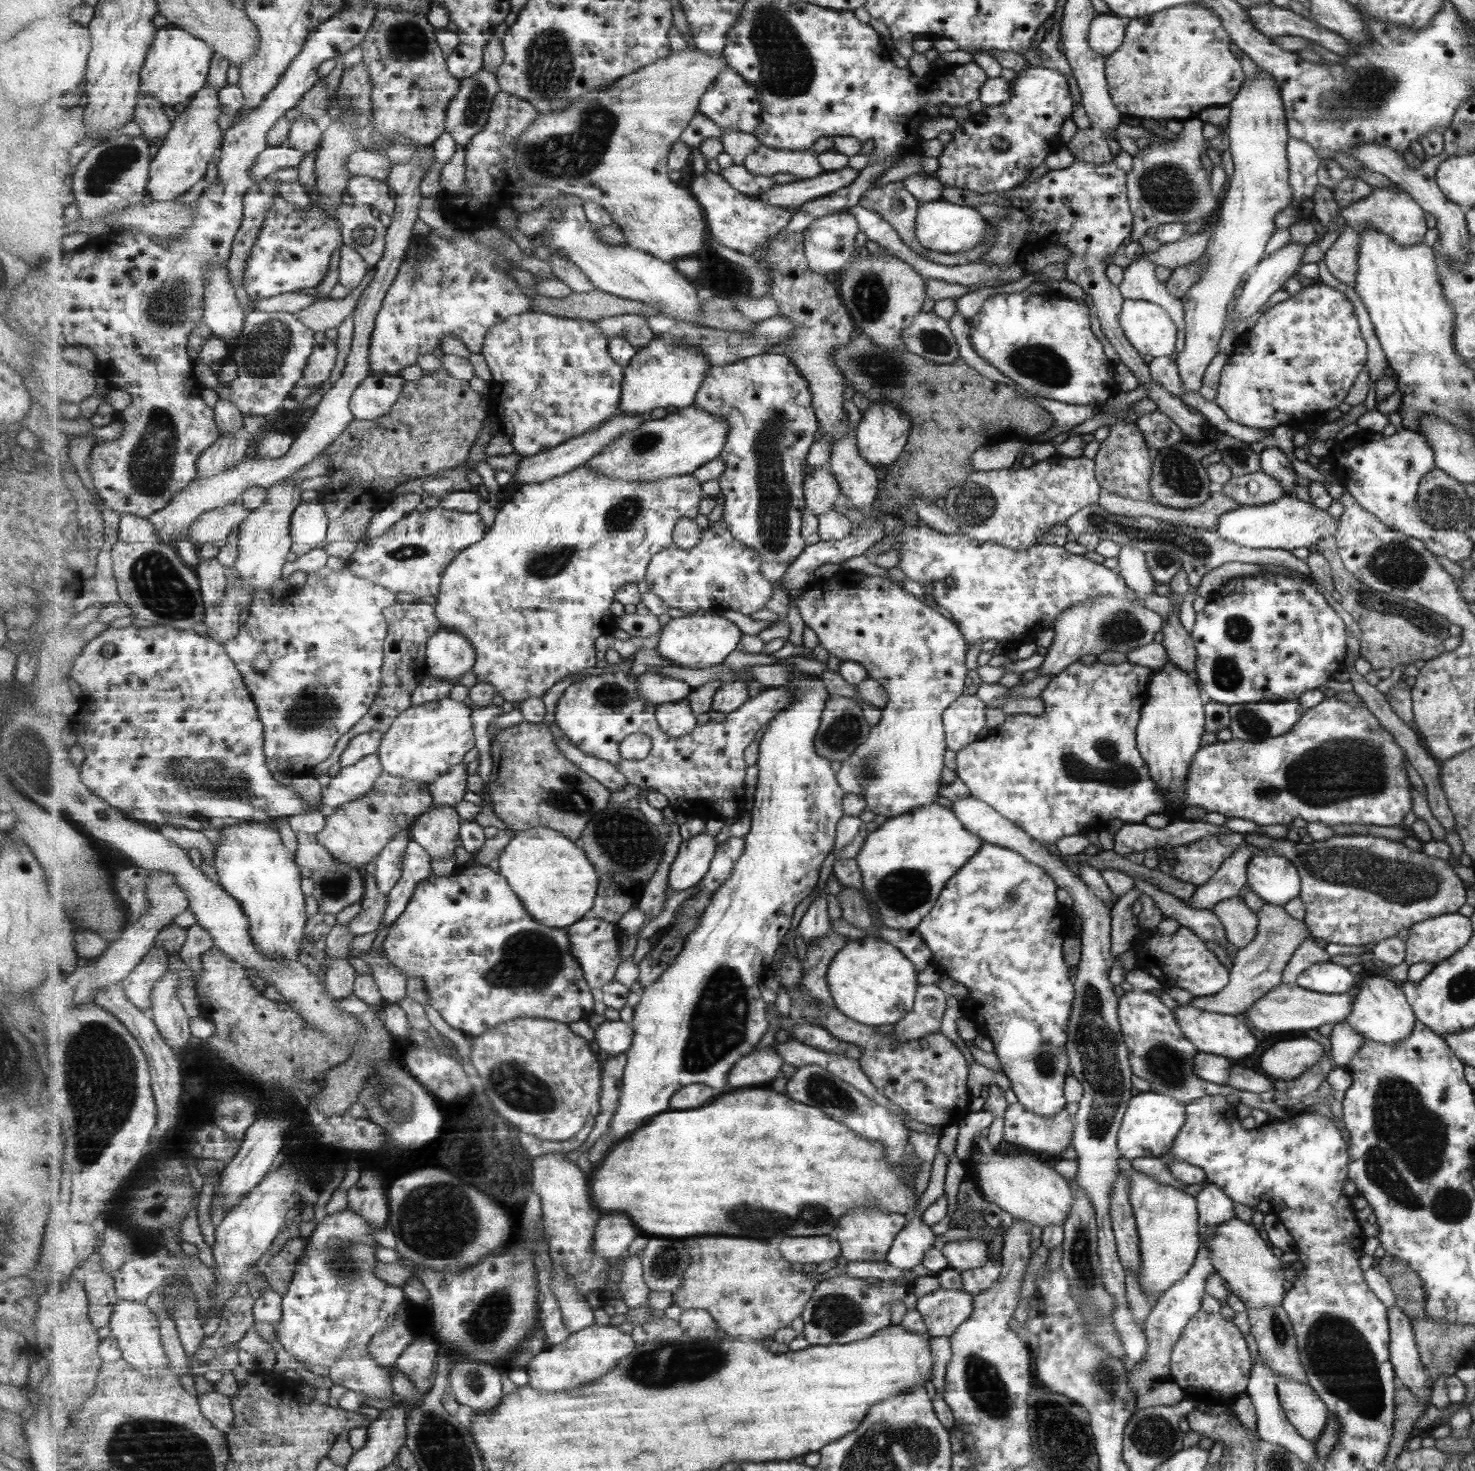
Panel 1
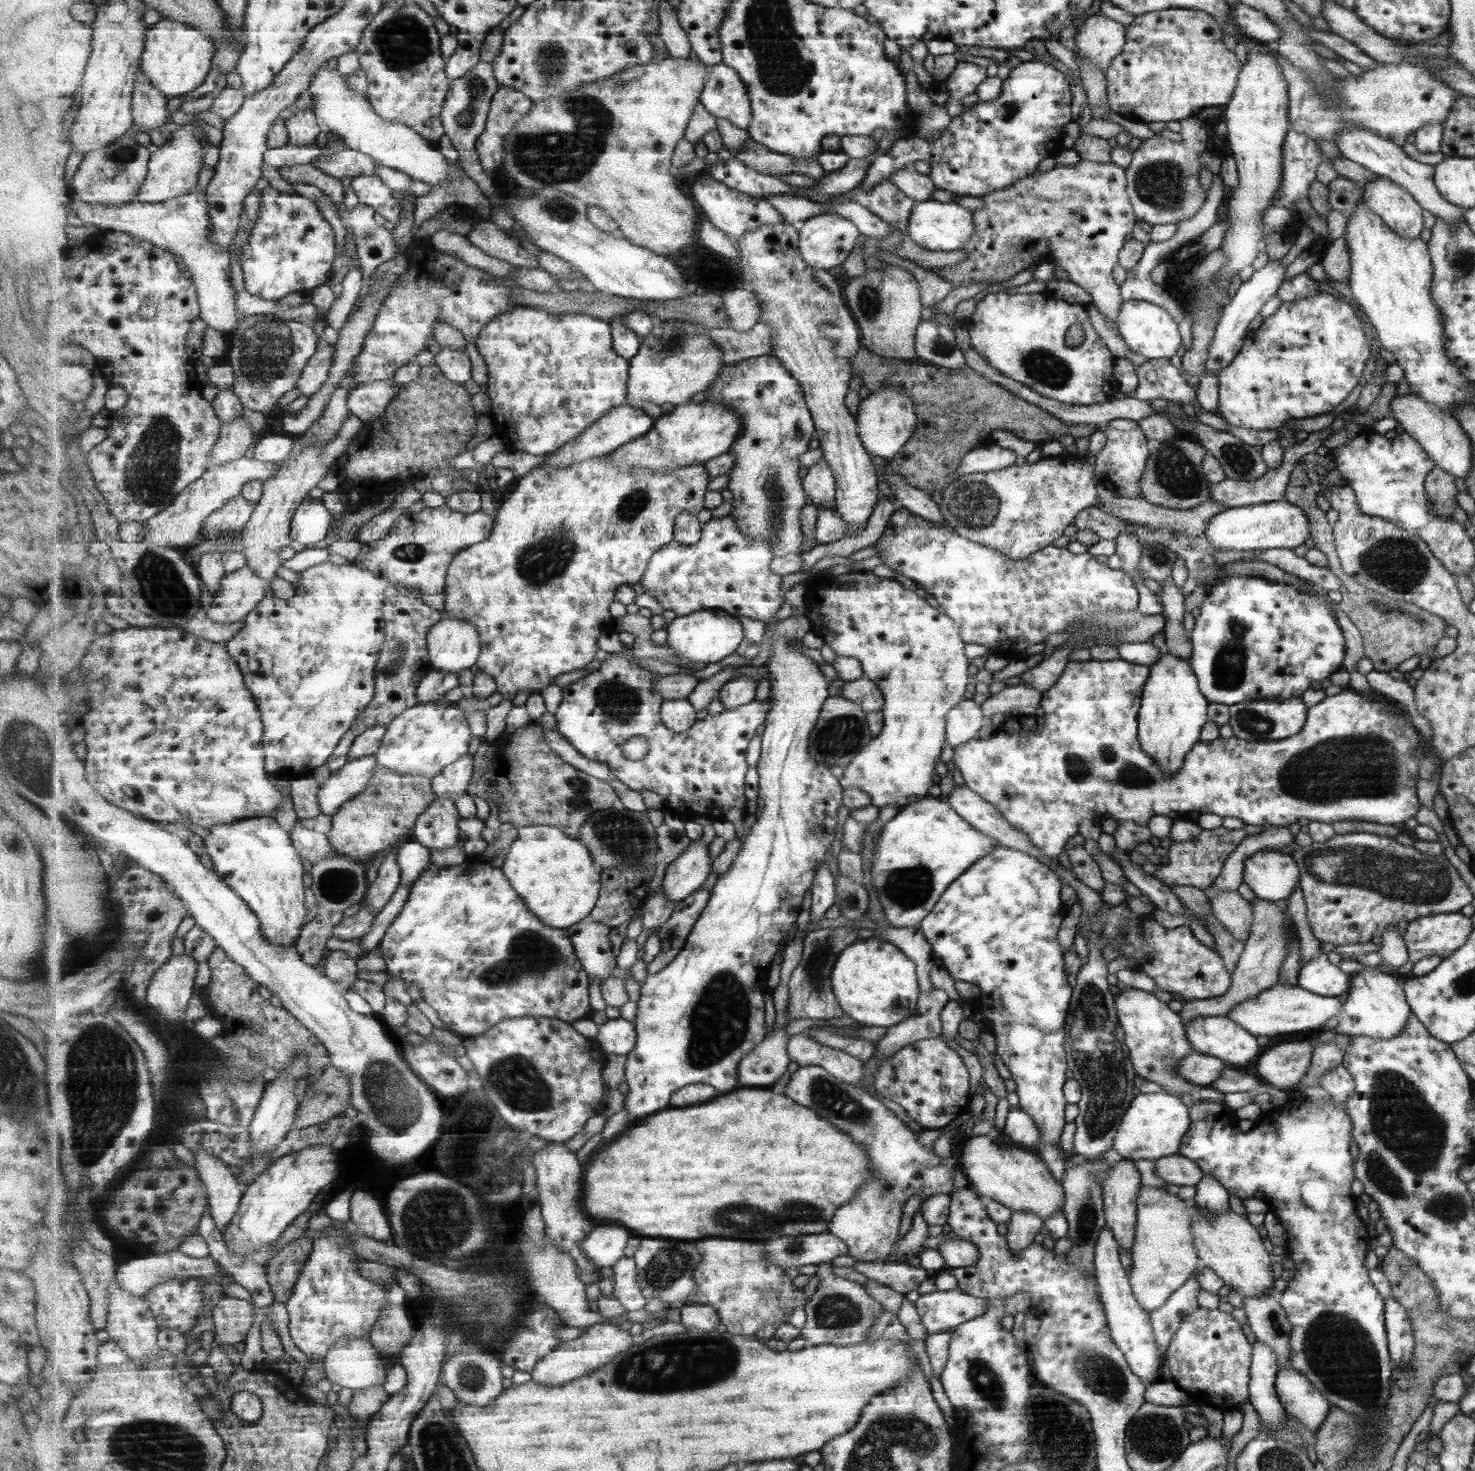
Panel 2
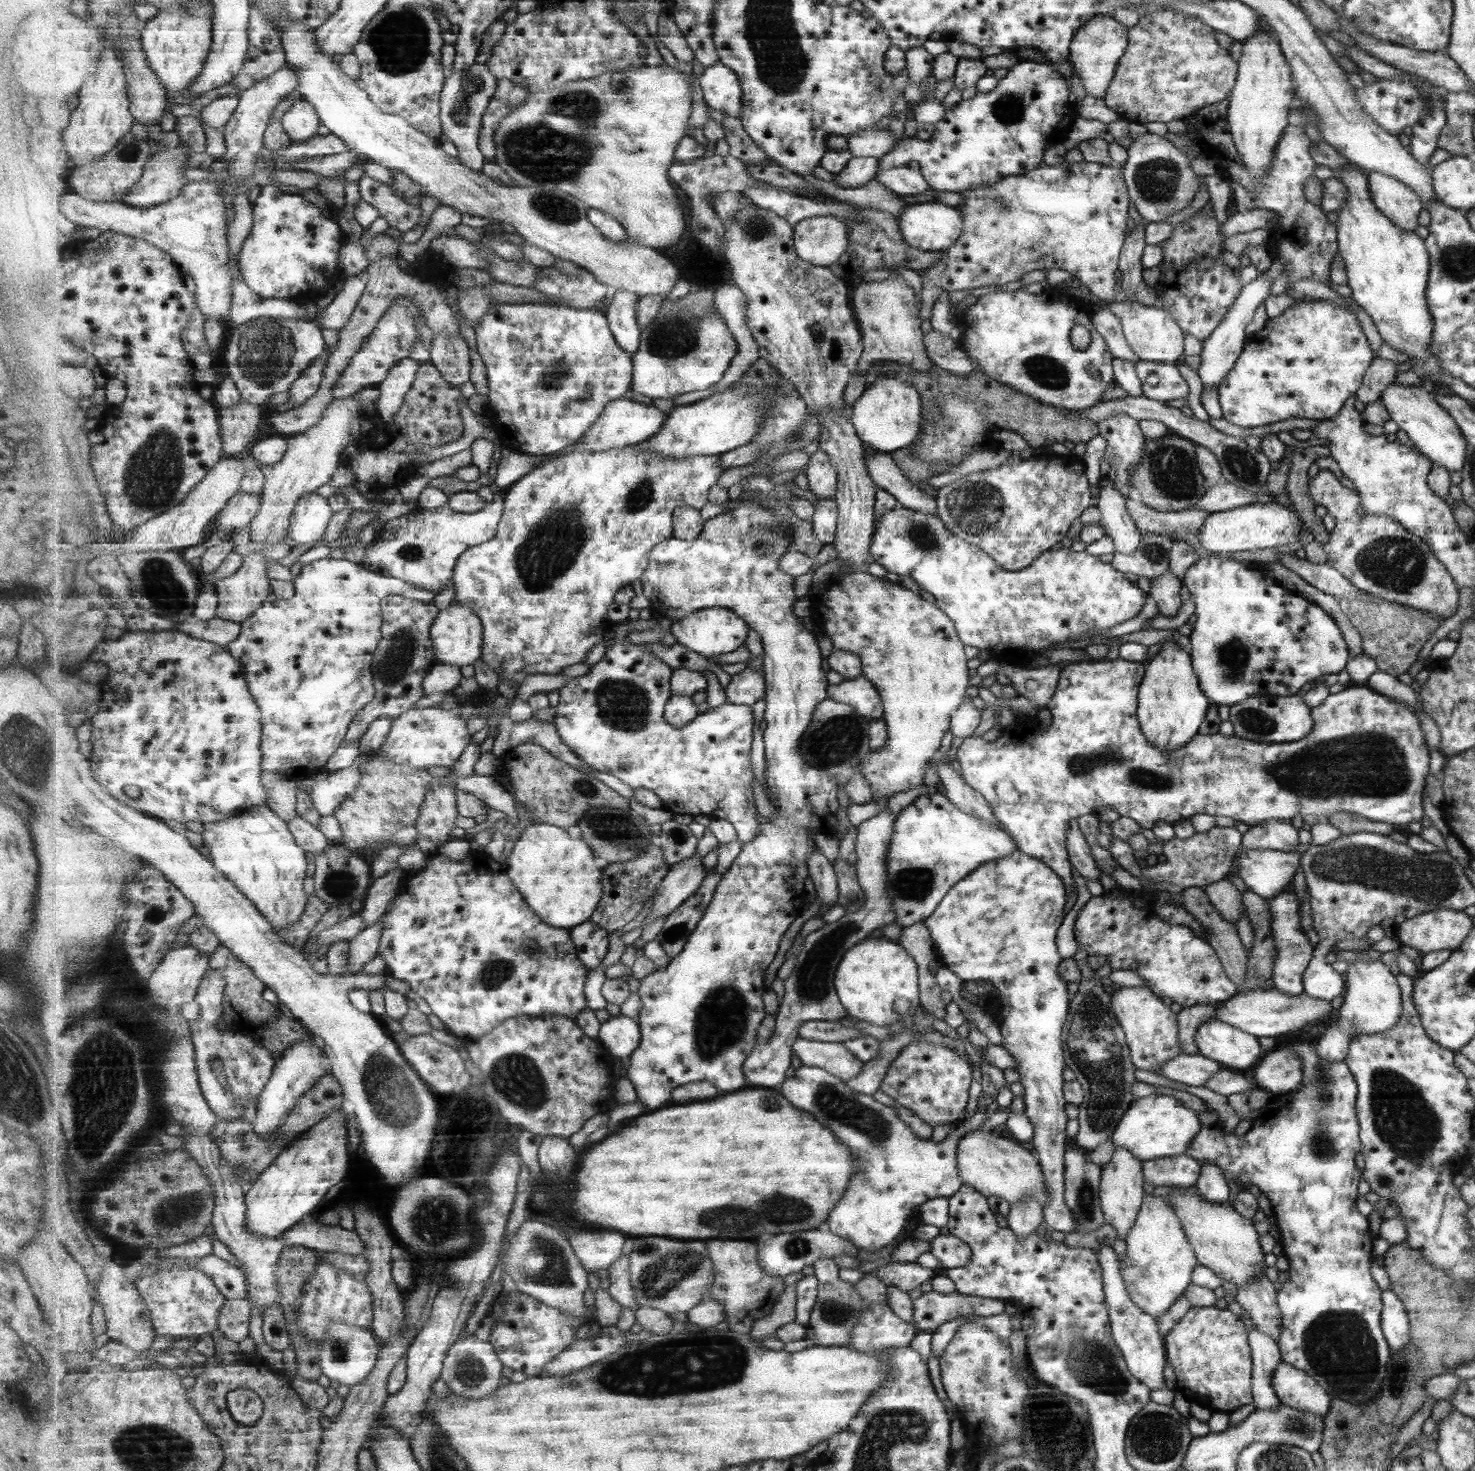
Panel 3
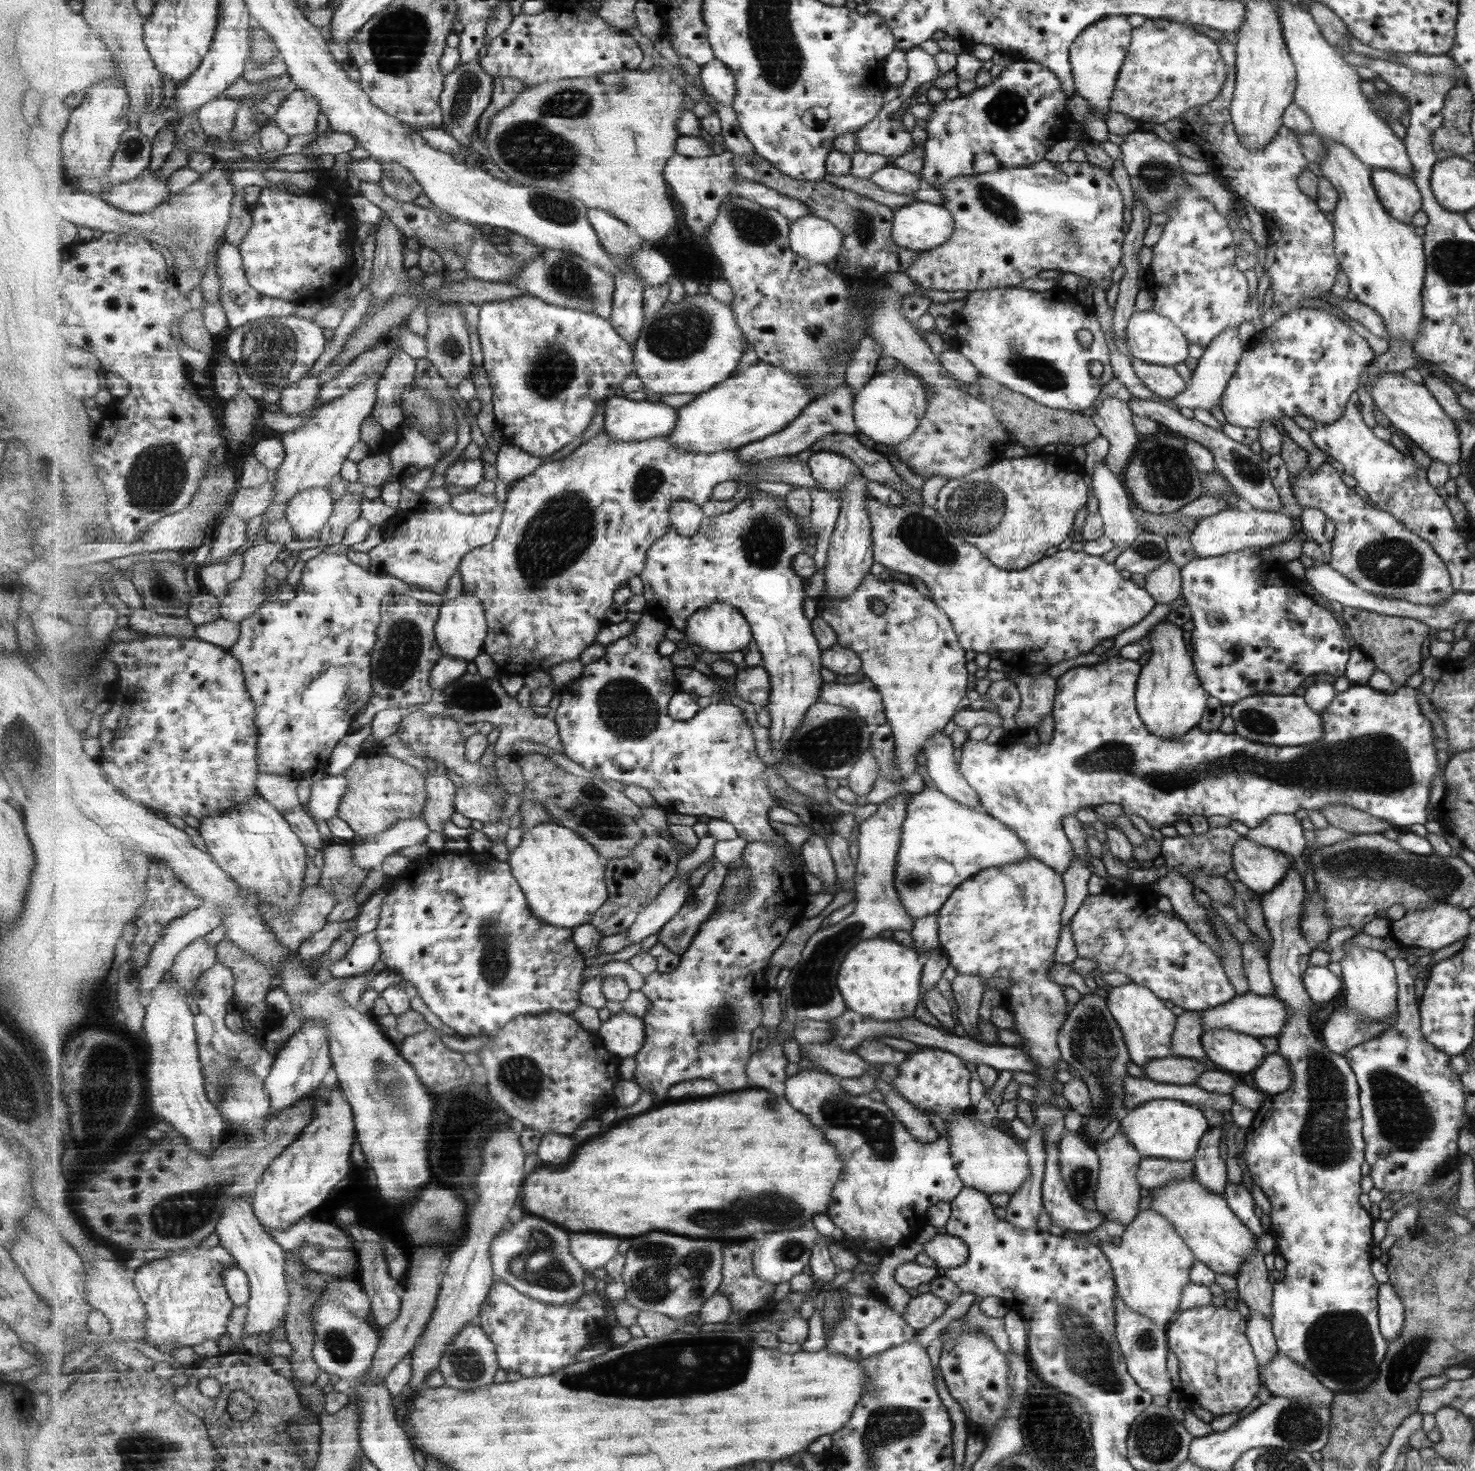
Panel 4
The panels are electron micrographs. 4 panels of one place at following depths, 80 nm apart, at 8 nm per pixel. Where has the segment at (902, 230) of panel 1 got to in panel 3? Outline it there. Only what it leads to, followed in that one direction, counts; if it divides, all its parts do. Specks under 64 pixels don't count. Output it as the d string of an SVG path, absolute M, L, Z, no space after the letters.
M807 175L804 178L805 184L811 185L812 188L837 201L855 203L857 207L890 213L896 222L901 217L901 211L907 206L897 198L897 195L889 192L879 182L875 182L875 179L869 180L858 188L844 188L837 183L823 181L815 175Z

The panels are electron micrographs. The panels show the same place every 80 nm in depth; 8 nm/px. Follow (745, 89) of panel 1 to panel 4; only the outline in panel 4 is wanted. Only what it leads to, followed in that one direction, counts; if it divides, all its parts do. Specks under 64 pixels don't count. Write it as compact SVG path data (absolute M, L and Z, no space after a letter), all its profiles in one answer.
M719 59L702 68L700 81L706 94L722 105L733 106L738 96L735 73Z

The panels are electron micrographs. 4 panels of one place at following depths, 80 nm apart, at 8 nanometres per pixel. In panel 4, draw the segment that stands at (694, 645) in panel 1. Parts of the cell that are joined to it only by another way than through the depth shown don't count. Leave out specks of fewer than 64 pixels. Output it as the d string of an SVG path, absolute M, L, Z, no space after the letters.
M715 603L699 609L687 619L687 626L684 630L684 636L689 644L698 645L701 650L708 651L710 654L737 652L743 650L751 644L754 638L752 626L743 616L739 608L735 608L730 604Z

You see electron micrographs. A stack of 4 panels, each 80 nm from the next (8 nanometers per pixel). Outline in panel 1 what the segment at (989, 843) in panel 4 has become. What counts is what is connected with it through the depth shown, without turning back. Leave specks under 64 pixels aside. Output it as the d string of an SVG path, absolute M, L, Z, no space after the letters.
M936 804L915 808L907 814L885 819L877 829L867 833L865 843L855 855L859 876L861 876L861 893L867 902L875 906L883 925L893 930L915 929L921 920L934 906L939 891L947 883L954 872L959 871L966 860L981 847L981 837L970 833L962 827L961 821L951 810Z

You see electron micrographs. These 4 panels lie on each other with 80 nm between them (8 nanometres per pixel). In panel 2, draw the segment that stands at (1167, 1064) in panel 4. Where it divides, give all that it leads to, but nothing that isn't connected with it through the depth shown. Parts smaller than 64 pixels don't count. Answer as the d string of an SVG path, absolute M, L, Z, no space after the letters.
M1192 1052L1180 1061L1178 1075L1203 1087L1215 1082L1220 1072L1226 1067L1227 1064L1218 1058Z

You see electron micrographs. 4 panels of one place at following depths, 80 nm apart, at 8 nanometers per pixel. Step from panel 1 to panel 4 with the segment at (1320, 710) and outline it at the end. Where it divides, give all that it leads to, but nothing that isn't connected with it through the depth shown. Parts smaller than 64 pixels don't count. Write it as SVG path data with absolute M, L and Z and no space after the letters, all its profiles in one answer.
M1116 655L1113 658L1107 658L1103 663L1093 665L1079 665L1075 668L1069 668L1064 674L1056 679L1055 695L1053 700L1053 710L1051 715L1053 722L1053 736L1048 744L1039 743L1038 746L1025 746L1017 734L1004 735L997 744L987 744L987 742L973 742L967 739L960 747L960 760L958 763L959 772L967 781L967 784L977 793L981 810L987 815L1005 824L1011 832L1018 836L1026 848L1029 857L1042 861L1043 864L1054 869L1056 873L1065 872L1072 863L1074 858L1073 849L1070 841L1067 840L1065 830L1062 828L1062 820L1069 815L1075 816L1077 811L1090 809L1090 807L1100 806L1104 803L1118 804L1123 809L1123 816L1129 818L1135 815L1147 823L1147 826L1153 830L1160 829L1162 826L1171 826L1181 819L1187 819L1192 815L1203 816L1224 816L1229 820L1237 820L1248 828L1258 827L1267 817L1272 815L1293 815L1297 810L1321 811L1327 805L1347 805L1351 808L1358 809L1379 820L1384 820L1396 828L1400 826L1411 826L1411 824L1423 824L1425 822L1425 808L1427 808L1427 798L1429 798L1429 780L1433 772L1437 771L1437 751L1435 749L1435 740L1431 744L1431 728L1429 722L1421 716L1417 708L1416 694L1413 694L1411 688L1402 686L1394 694L1379 693L1375 689L1368 688L1366 685L1351 685L1345 692L1335 694L1331 704L1319 712L1319 718L1323 722L1323 736L1311 744L1295 747L1277 747L1269 744L1255 743L1246 740L1234 733L1221 734L1220 731L1201 732L1199 729L1193 729L1183 735L1181 739L1175 741L1161 740L1159 737L1147 732L1146 726L1143 725L1142 719L1138 716L1137 706L1134 702L1134 692L1137 687L1139 672L1142 666L1136 661L1127 661Z

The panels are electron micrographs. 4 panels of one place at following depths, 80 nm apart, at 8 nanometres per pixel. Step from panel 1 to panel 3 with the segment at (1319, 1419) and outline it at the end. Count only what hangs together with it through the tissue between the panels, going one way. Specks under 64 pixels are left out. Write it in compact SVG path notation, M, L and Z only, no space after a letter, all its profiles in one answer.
M1280 1362L1273 1371L1271 1386L1280 1404L1302 1409L1316 1416L1325 1416L1332 1399L1315 1380L1302 1369Z

